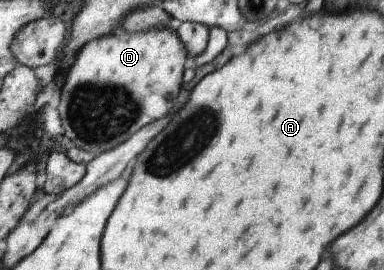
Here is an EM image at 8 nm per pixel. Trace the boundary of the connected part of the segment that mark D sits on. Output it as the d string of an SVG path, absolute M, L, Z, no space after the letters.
M163 26L147 29L143 33L127 33L119 29L107 37L103 35L91 39L79 49L71 69L67 71L57 105L64 137L67 137L73 146L96 156L118 146L144 125L169 114L178 101L178 93L184 87L181 74L188 65L188 53L174 29Z

